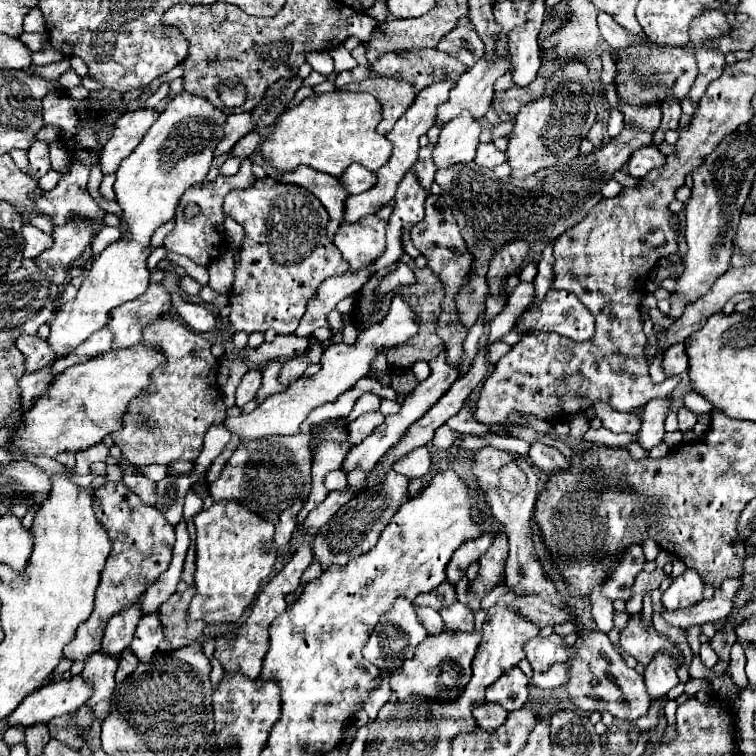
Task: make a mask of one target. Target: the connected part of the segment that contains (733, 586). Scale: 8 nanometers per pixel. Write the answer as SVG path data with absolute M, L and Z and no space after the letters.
M726 578L724 584L716 590L712 600L702 600L690 610L684 612L668 612L664 610L664 620L670 626L678 628L690 628L694 624L706 624L706 622L722 622L732 612L732 604L736 598L736 592L740 592L742 580L740 578Z

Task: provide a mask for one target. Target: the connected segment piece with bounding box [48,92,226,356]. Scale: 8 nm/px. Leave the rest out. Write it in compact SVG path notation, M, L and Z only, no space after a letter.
M180 92L158 116L138 148L122 160L116 172L114 192L122 210L120 224L126 228L126 236L106 246L106 250L94 258L78 296L72 302L62 304L56 312L56 318L50 324L48 342L58 356L72 352L96 330L104 328L114 308L146 292L150 284L150 270L146 266L150 238L160 224L174 218L184 190L204 182L214 158L216 142L224 136L224 120L226 114L208 100Z

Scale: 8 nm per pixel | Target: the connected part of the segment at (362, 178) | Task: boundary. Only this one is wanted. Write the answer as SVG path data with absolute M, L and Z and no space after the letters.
M352 164L352 166L344 172L344 176L340 176L340 180L344 182L344 188L346 188L350 194L360 194L360 192L370 190L370 188L376 184L376 174L364 170L360 164Z

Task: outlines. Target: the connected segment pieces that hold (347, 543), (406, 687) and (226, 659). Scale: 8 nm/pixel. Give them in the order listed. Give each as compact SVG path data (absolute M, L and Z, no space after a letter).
M390 470L382 484L372 486L366 494L350 500L346 506L342 506L328 524L324 524L314 540L314 556L322 564L322 568L328 568L332 564L346 564L350 558L360 556L368 552L382 534L384 526L390 522L390 518L398 512L398 508L408 500L408 476L398 476L394 470Z
M444 630L436 636L426 636L416 656L412 660L406 660L404 668L400 668L400 672L394 672L390 676L392 690L400 698L406 698L408 694L422 694L434 700L456 698L472 678L472 658L476 654L480 640L482 640L480 630L454 632L454 634L450 630Z
M304 542L298 552L294 554L294 558L282 568L282 572L278 572L264 588L262 592L258 594L252 610L250 610L250 616L246 618L246 622L242 626L238 626L238 638L232 640L232 644L228 644L228 640L218 640L216 642L216 650L214 650L214 656L220 660L222 668L226 674L230 672L242 672L244 676L248 678L258 678L260 672L262 672L262 662L264 662L264 656L270 648L270 636L268 636L268 628L272 624L272 620L276 616L280 616L284 610L286 610L286 596L296 592L296 588L300 586L300 576L302 572L308 568L308 564L312 562L312 550L310 550L310 544Z

